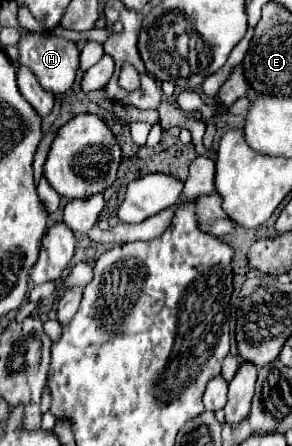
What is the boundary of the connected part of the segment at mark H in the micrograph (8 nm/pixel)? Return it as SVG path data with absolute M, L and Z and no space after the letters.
M28 34L18 42L20 48L20 64L28 66L40 86L52 94L62 94L72 88L78 72L78 48L74 42L64 40L64 38L52 38L52 36L42 36L42 34Z

